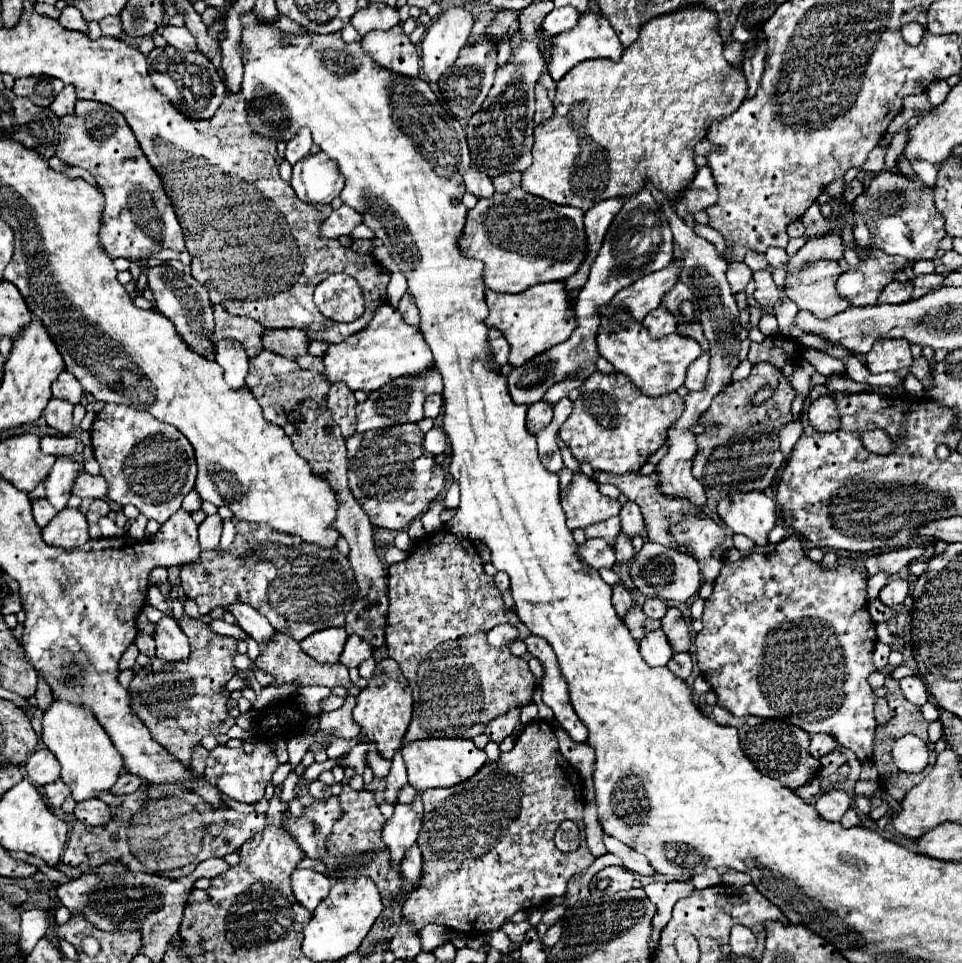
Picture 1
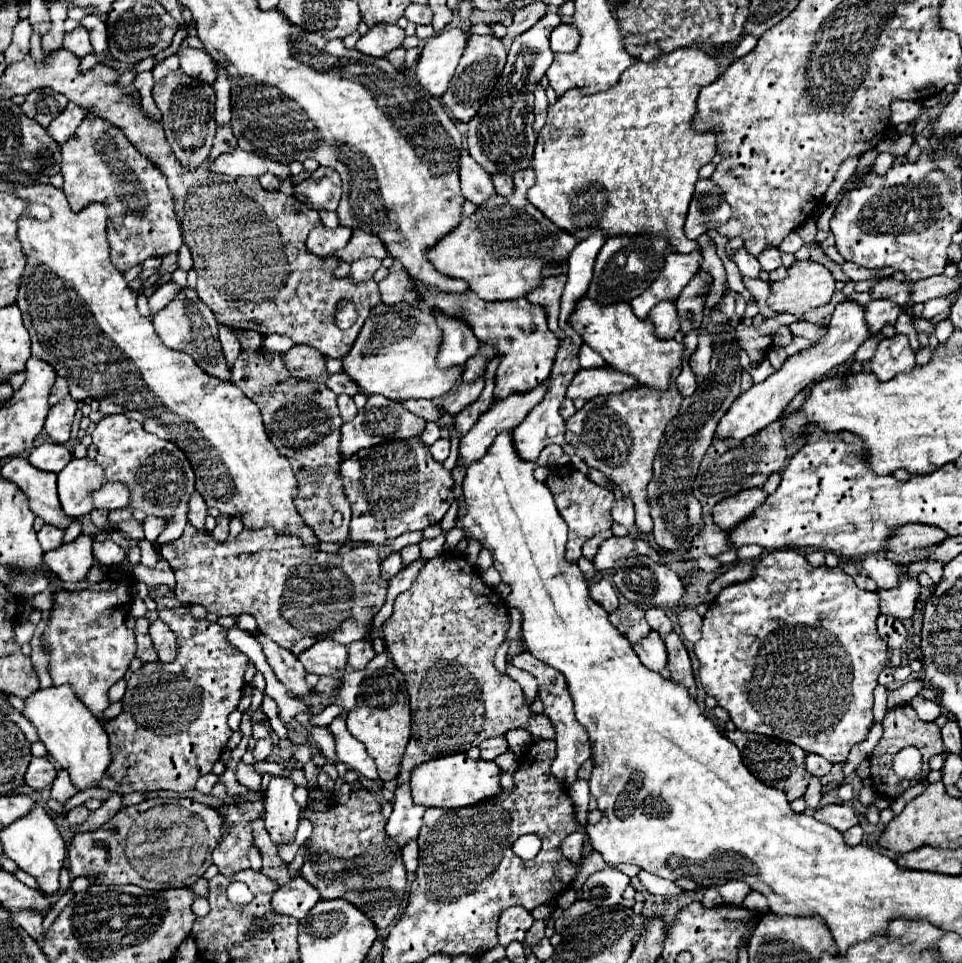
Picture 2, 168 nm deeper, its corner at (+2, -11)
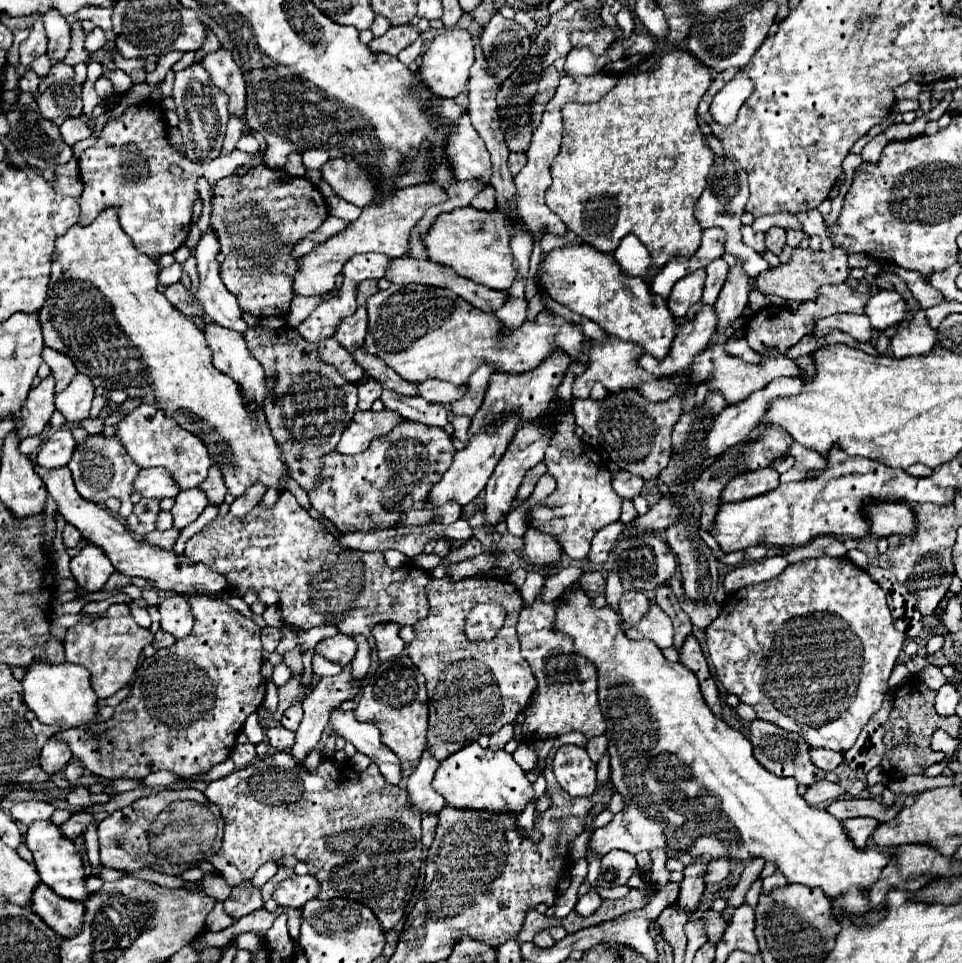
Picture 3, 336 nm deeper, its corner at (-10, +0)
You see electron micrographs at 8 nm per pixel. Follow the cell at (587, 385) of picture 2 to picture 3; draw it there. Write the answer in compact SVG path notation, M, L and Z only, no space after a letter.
M702 306L702 310L696 314L696 320L678 326L674 344L672 344L666 360L654 360L654 356L644 354L638 358L638 366L658 378L682 374L686 368L692 366L694 358L710 346L710 340L714 334L714 324L716 324L714 308Z

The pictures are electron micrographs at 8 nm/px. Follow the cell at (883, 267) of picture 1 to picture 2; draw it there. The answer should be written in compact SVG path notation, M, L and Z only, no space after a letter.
M842 301L836 307L836 311L828 323L826 337L818 339L808 349L802 349L796 355L788 357L780 371L772 373L766 381L754 383L748 391L744 391L734 401L730 411L720 419L714 439L728 439L728 437L730 439L746 439L746 437L762 431L766 425L770 425L772 421L776 421L782 415L784 407L794 399L796 393L804 391L810 383L824 379L824 375L830 375L832 369L844 365L868 337L870 337L870 331L864 321L864 309L858 303Z

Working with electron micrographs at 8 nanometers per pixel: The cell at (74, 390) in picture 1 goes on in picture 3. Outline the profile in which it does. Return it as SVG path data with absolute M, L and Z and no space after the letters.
M44 348L42 358L50 366L50 370L56 378L56 394L60 394L74 380L78 370L74 368L74 362L68 356L62 356L60 352L54 352L52 348Z

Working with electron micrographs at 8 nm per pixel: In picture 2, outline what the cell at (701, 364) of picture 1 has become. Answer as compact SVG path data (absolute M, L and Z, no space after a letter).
M702 331L698 335L698 349L692 353L690 357L690 365L692 365L692 371L696 375L708 375L710 373L710 359L712 359L712 345L714 341L710 339L710 331Z

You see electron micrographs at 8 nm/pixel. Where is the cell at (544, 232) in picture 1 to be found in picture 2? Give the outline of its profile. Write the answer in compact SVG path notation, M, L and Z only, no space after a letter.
M532 167L520 169L518 173L514 173L514 193L510 197L500 197L500 195L492 195L486 203L490 203L488 207L478 209L474 215L462 219L462 223L456 227L456 231L450 231L450 235L446 235L446 239L442 239L442 243L436 243L434 247L430 247L430 263L434 263L434 267L438 271L442 271L442 275L450 275L456 279L466 279L470 291L474 291L480 299L484 301L508 301L508 299L520 299L524 297L530 289L538 287L542 283L542 269L546 263L564 263L570 255L570 251L576 245L574 235L560 231L558 227L554 227L554 223L550 219L546 219L538 209L534 209L528 199L526 199L526 191L530 185L534 185L536 175Z

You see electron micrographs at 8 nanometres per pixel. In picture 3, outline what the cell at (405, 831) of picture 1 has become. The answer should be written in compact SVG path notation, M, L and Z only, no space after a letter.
M424 752L420 764L408 778L408 804L410 808L418 808L422 814L438 814L446 806L446 800L432 788L432 776L436 768L438 762L428 752Z

